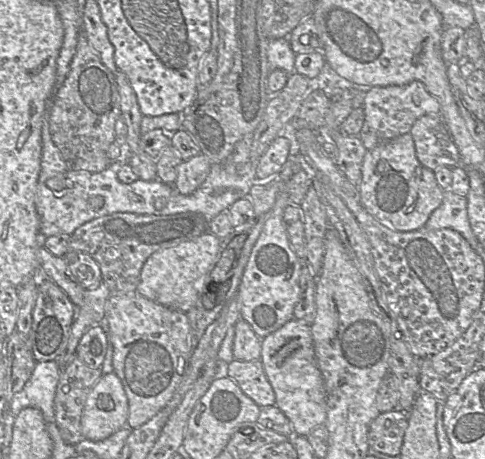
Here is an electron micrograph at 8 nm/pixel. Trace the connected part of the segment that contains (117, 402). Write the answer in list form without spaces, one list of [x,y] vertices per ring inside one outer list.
[[[115,373],[102,374],[89,393],[81,416],[82,435],[101,441],[127,427],[128,399]]]

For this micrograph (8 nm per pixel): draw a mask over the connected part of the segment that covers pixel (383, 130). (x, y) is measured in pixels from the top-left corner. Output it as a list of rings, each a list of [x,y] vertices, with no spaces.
[[[419,81],[399,86],[375,86],[367,90],[362,106],[365,113],[363,127],[358,135],[367,150],[410,133],[416,120],[427,114],[439,114],[440,103]]]

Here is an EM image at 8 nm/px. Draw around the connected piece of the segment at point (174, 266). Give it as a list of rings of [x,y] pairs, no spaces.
[[[207,232],[190,241],[154,252],[143,264],[136,292],[158,304],[187,313],[200,297],[220,242],[220,238]]]

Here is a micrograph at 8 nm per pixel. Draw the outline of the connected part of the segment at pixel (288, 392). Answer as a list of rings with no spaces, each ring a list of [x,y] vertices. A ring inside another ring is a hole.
[[[294,318],[263,338],[260,360],[275,392],[275,406],[290,420],[294,434],[307,437],[312,430],[325,423],[326,392],[315,357],[310,325]]]

